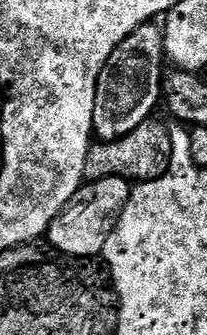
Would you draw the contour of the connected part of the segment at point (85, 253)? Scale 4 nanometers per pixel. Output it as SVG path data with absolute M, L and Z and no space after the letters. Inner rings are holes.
M107 177L81 185L72 202L56 216L54 223L48 229L47 244L57 253L64 253L68 257L99 258L104 252L104 244L108 237L104 224L107 221L107 225L115 222L120 216L132 193L132 188L125 177Z

